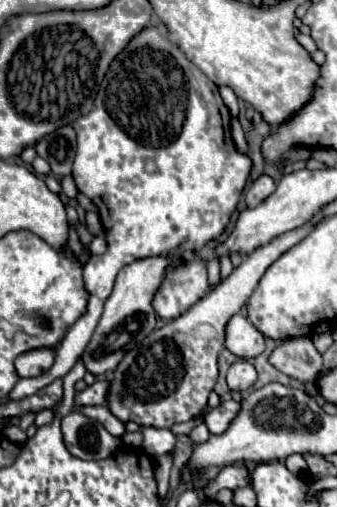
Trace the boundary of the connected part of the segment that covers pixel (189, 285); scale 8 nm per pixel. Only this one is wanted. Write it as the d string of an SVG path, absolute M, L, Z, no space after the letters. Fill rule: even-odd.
M187 260L171 268L153 298L153 308L161 318L173 320L207 294L207 268L201 260Z

